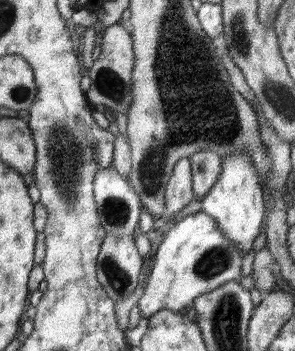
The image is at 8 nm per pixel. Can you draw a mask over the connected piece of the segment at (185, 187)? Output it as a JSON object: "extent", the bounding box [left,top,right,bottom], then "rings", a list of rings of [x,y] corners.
{"extent":[165,157,194,215],"rings":[[[189,157],[181,158],[176,163],[165,188],[167,215],[180,212],[192,201],[194,196],[190,159]]]}

